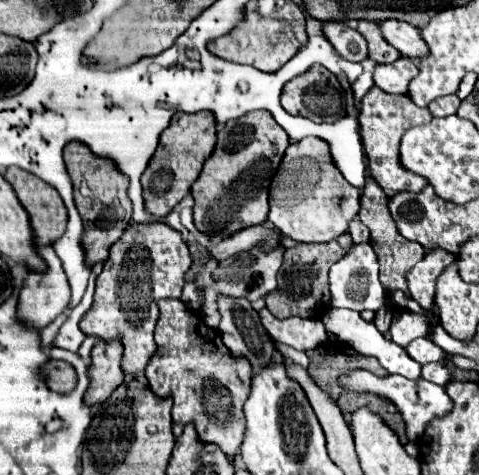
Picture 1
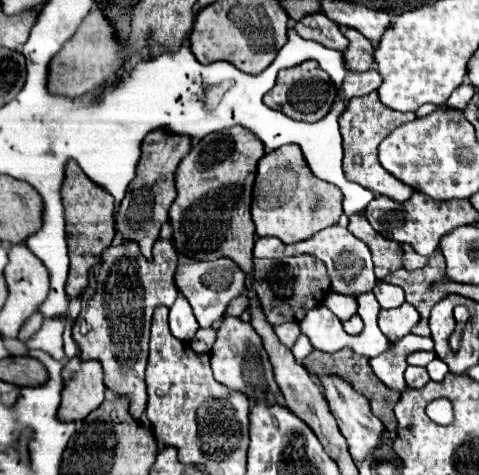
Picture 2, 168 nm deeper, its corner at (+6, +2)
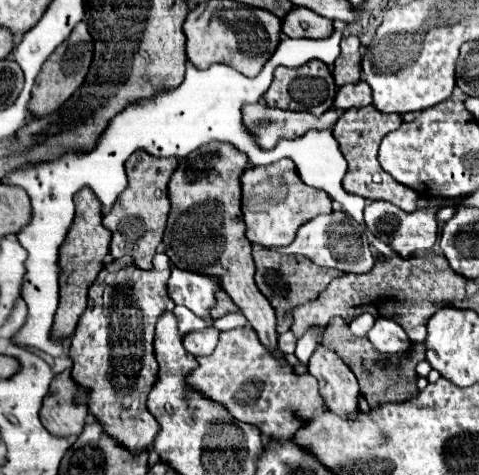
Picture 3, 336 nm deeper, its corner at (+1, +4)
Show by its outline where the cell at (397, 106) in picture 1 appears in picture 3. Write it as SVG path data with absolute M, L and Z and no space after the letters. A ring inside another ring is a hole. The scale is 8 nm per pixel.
M375 106L349 108L335 122L333 134L337 136L337 142L341 144L341 150L349 162L349 168L347 168L347 174L343 180L347 192L365 196L369 200L387 200L405 212L413 212L417 208L419 194L411 188L405 188L403 184L397 184L397 180L393 180L393 176L389 176L377 162L377 148L379 148L383 136L387 132L397 130L401 124L403 124L403 118L399 114L385 114L385 112L379 112Z

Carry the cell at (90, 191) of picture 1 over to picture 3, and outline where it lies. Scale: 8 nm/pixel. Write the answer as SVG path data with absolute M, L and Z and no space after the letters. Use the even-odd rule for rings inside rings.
M81 188L75 194L75 220L65 238L65 244L61 246L61 280L59 280L61 298L53 324L53 336L57 338L67 338L75 332L79 316L87 308L87 290L97 278L97 274L101 272L103 258L109 254L111 232L103 226L101 220L103 214L101 214L99 198L91 192L91 188Z

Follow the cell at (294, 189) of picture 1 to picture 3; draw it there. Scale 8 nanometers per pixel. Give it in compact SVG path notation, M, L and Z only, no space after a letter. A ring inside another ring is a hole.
M281 158L269 166L253 166L245 170L241 176L243 186L243 220L247 224L247 236L253 244L263 244L265 248L271 246L289 246L297 230L313 220L315 216L333 212L331 196L325 190L307 186L295 168L291 158Z

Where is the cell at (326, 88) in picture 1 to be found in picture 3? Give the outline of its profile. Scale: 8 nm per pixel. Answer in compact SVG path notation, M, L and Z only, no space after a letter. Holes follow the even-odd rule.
M311 60L299 68L285 68L279 66L275 70L273 84L265 92L265 102L273 108L281 110L293 110L293 112L311 112L315 116L321 116L329 108L333 108L333 100L337 94L337 86L333 80L333 74L329 72L327 64L321 60Z

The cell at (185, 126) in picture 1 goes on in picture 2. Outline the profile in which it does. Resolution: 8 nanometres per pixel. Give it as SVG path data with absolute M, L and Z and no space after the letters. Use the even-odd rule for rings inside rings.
M160 130L150 132L142 146L142 156L136 166L136 178L130 182L124 202L116 210L116 232L124 240L134 240L144 252L144 258L152 258L152 244L158 238L162 224L168 220L168 210L176 198L174 190L174 172L180 160L190 152L190 138L176 134L162 134Z

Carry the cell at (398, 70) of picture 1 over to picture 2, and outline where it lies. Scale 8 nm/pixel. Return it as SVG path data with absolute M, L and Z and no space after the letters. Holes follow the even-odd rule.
M368 70L368 72L350 72L348 78L344 78L338 96L348 102L350 98L356 96L366 96L370 92L376 90L376 86L380 86L380 74L376 70Z

